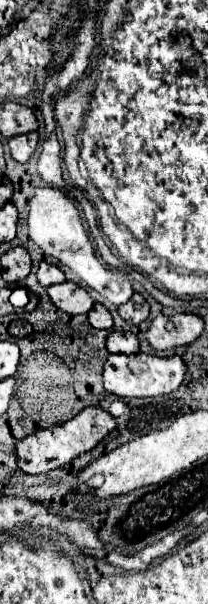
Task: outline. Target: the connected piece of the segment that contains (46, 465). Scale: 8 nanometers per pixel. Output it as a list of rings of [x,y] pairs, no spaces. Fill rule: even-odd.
[[[86,408],[82,410],[82,414],[78,414],[76,418],[46,428],[46,430],[36,430],[30,436],[24,436],[22,440],[16,442],[16,458],[18,458],[18,468],[26,474],[42,474],[42,472],[50,472],[54,468],[66,466],[70,464],[76,456],[92,450],[102,438],[108,436],[108,432],[112,432],[116,426],[114,418],[102,410],[102,408]]]

